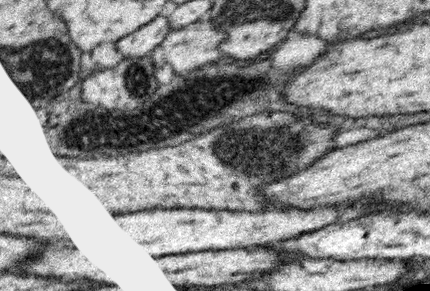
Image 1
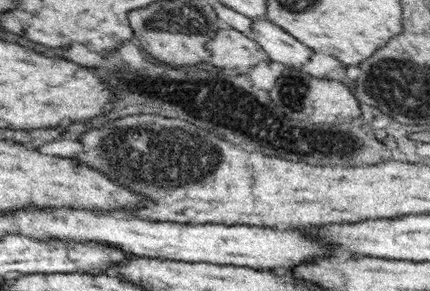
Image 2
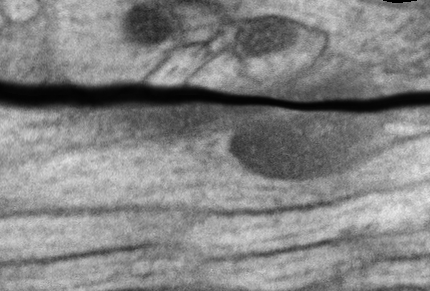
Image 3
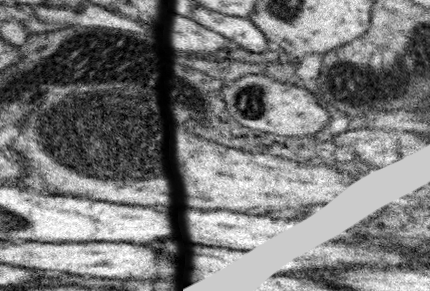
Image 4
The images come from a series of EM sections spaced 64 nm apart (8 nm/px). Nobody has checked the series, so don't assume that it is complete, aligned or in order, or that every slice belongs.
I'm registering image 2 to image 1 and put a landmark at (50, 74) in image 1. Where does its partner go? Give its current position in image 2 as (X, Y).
(391, 93)

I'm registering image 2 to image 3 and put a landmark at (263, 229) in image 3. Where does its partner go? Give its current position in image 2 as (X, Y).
(195, 238)

